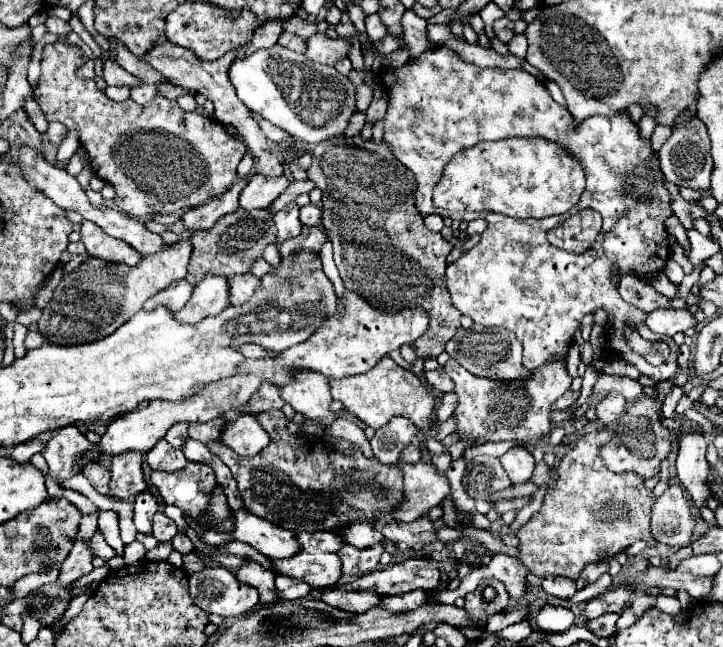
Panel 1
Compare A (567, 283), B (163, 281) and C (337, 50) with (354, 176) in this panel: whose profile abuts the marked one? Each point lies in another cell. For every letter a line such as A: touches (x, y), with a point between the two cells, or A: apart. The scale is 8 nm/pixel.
A: touches (407, 169)
B: apart
C: apart

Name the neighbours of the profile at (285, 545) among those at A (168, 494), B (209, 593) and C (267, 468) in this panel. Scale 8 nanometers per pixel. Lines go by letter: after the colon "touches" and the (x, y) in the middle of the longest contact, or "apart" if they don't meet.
A: touches (221, 533)
B: apart
C: touches (270, 521)

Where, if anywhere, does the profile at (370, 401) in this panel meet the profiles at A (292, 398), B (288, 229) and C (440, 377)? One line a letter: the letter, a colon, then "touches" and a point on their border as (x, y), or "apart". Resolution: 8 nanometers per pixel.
A: touches (330, 389)
B: apart
C: touches (428, 385)

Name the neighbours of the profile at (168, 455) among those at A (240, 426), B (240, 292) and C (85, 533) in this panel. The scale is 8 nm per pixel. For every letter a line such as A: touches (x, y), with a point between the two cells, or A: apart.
A: apart
B: apart
C: apart

